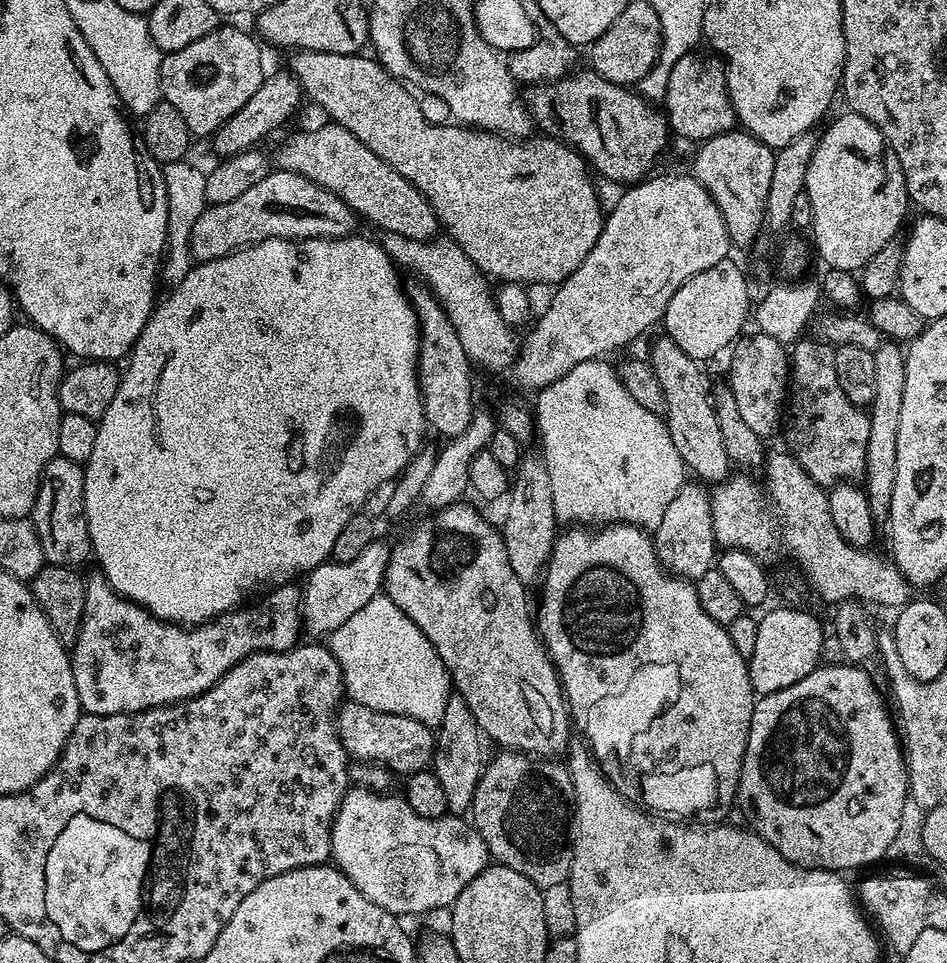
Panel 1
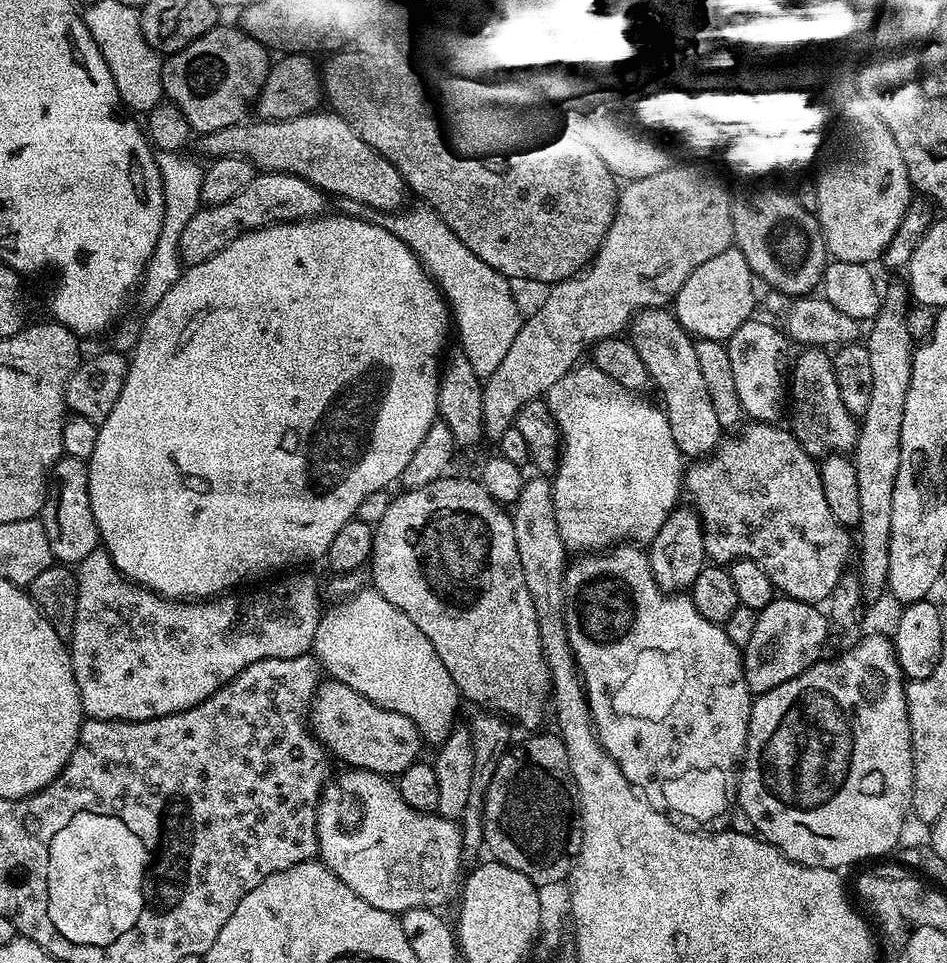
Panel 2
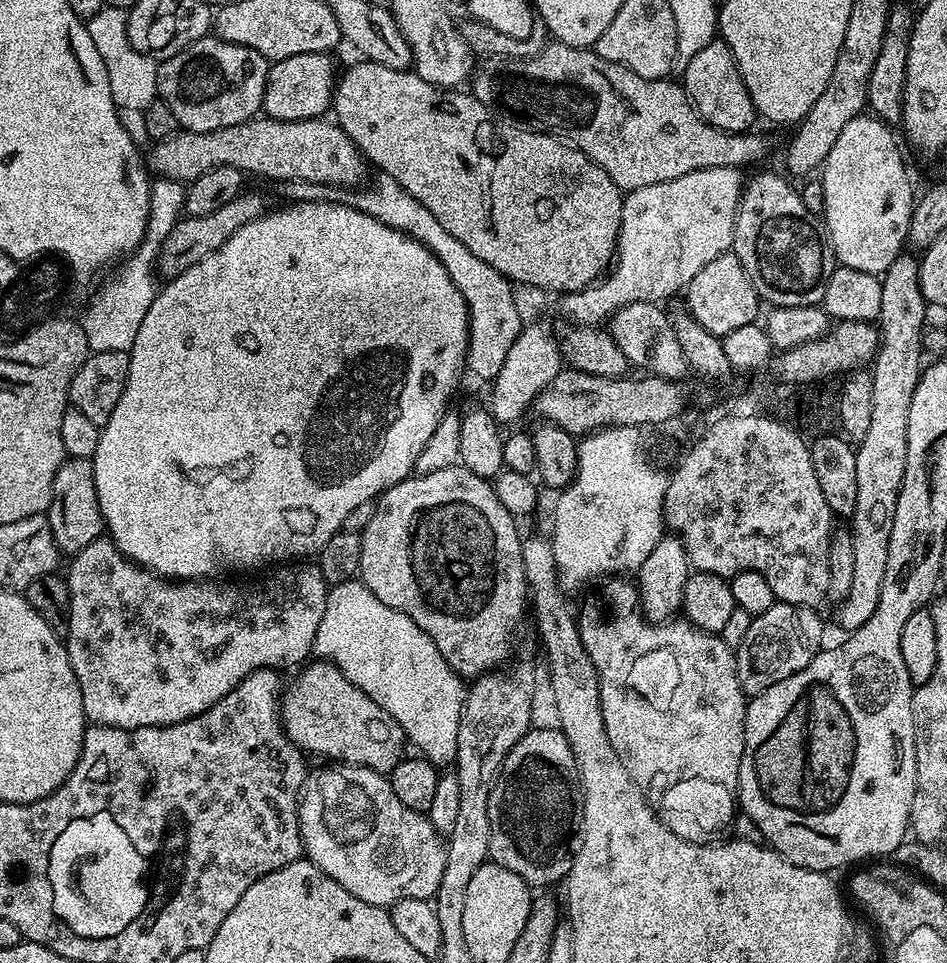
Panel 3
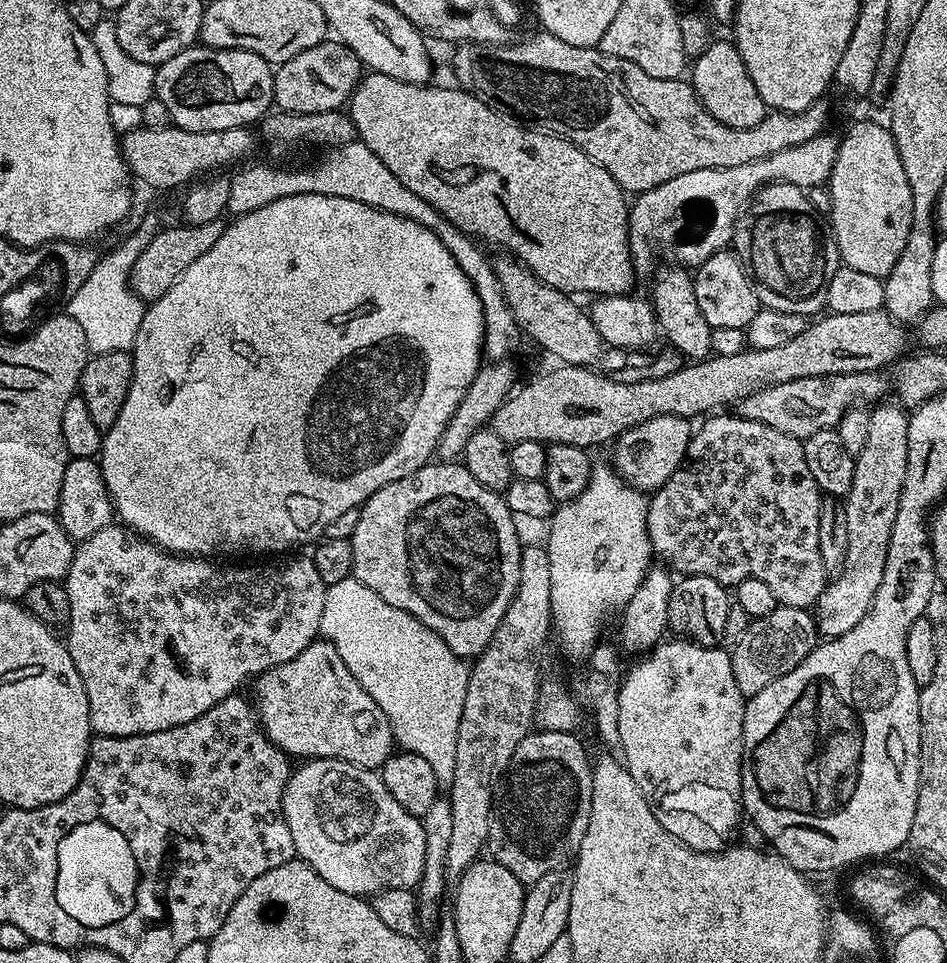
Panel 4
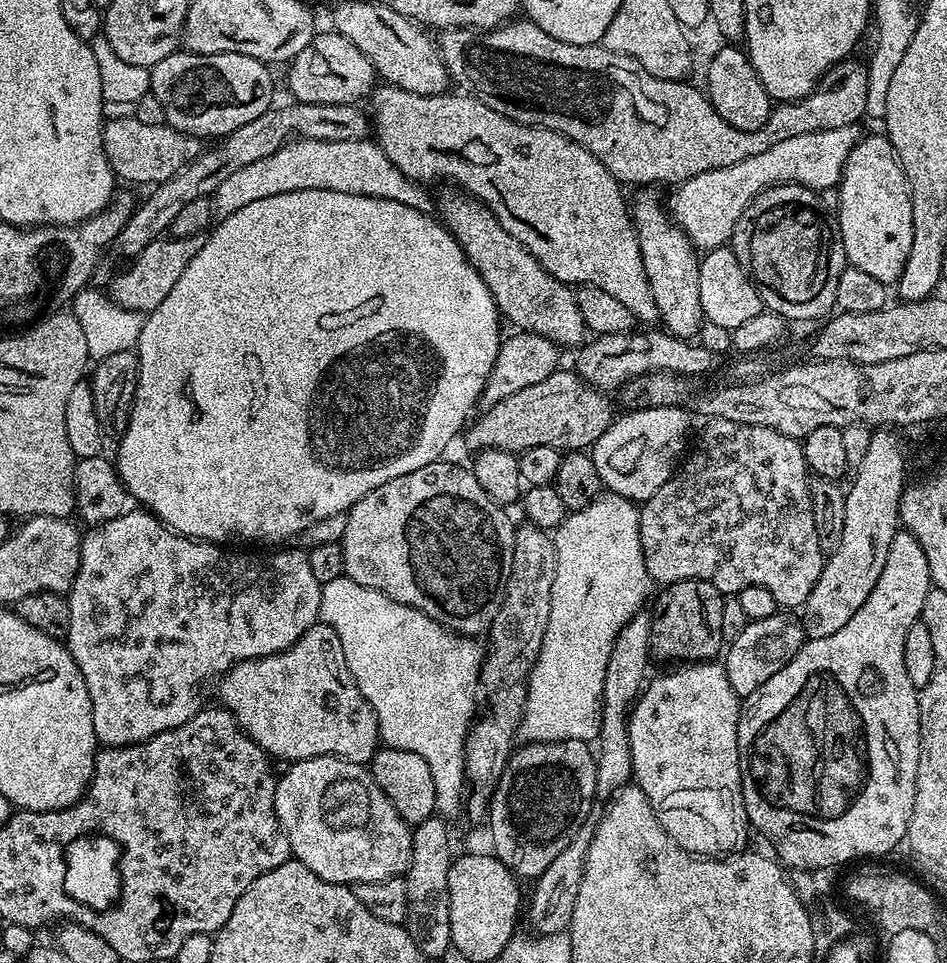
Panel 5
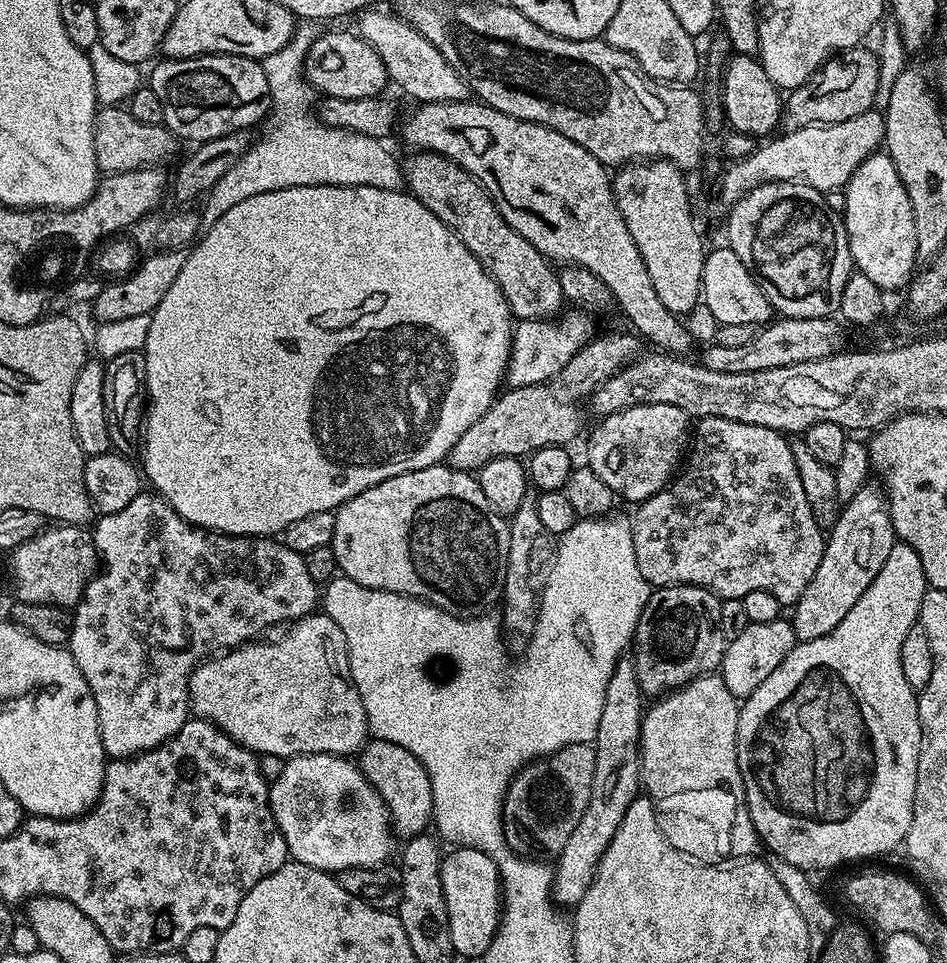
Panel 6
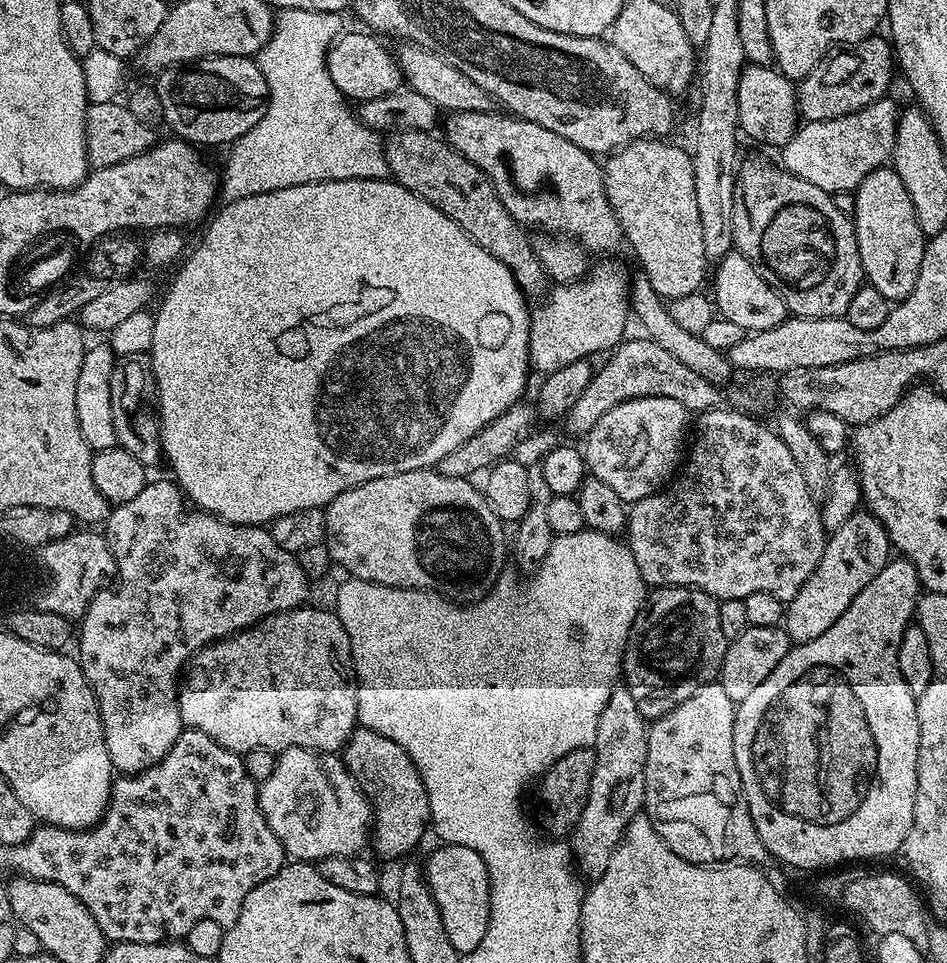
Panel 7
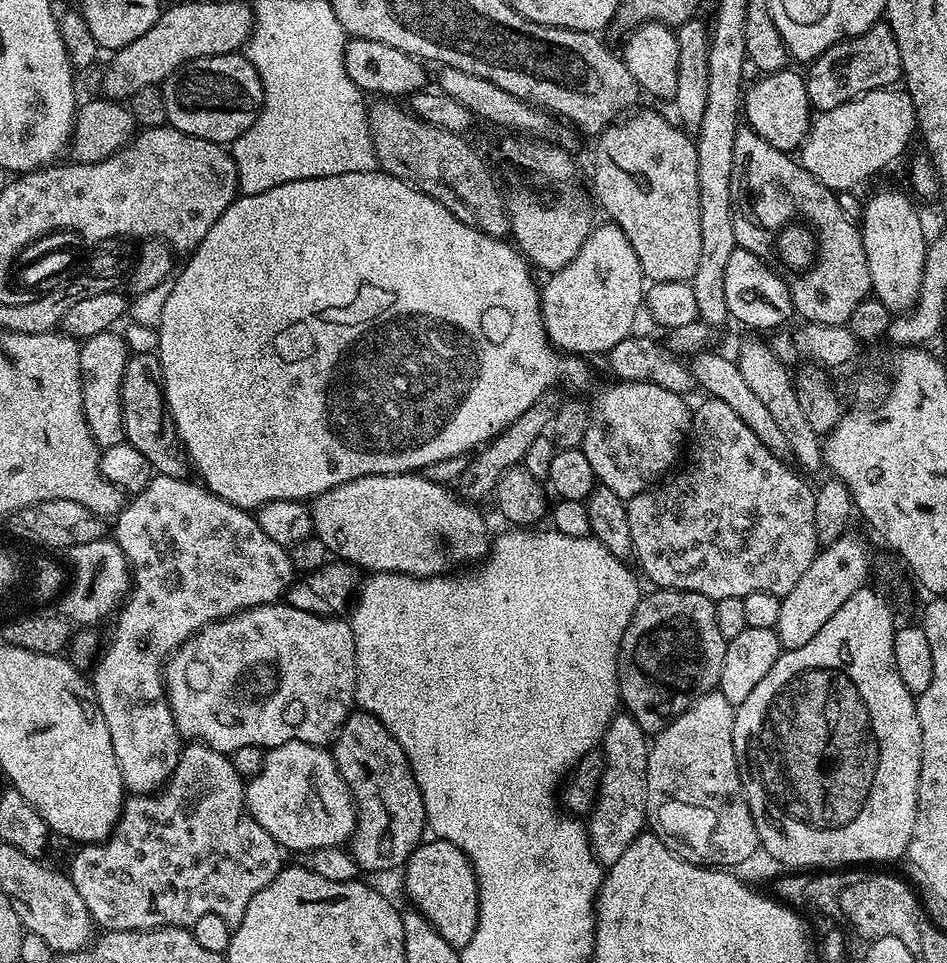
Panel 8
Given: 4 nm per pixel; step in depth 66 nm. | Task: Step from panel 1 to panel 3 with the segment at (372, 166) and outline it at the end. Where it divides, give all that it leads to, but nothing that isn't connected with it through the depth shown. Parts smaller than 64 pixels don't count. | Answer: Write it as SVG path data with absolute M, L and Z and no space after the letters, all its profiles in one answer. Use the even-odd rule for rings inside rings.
M253 118L209 132L189 132L181 130L164 140L155 141L152 149L146 152L146 164L157 177L168 177L181 182L191 182L218 166L234 166L240 172L265 176L279 182L299 182L302 184L330 184L333 186L356 186L364 176L366 161L356 147L356 143L340 129L339 123L328 118L315 120L273 120Z

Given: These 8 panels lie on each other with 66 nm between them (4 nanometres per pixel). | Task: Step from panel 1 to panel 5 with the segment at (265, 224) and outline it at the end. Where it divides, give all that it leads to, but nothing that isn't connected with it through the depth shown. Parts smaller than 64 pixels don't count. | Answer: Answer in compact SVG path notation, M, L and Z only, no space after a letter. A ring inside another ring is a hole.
M203 235L190 238L172 236L152 240L150 246L146 246L146 250L142 250L142 254L131 257L129 264L132 265L125 272L120 272L113 278L112 292L110 291L111 300L128 311L143 314L153 312L155 308L162 306L166 294L170 294L170 290L174 290L174 282L178 282L178 278L182 278L182 270L186 270L186 266L190 266L190 258L194 258L194 254L198 254L198 250L202 250L204 241Z

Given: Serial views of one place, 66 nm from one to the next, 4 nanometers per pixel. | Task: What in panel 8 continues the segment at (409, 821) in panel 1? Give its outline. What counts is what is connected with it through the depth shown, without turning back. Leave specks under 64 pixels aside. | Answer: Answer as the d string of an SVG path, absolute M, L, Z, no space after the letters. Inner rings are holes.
M291 740L277 748L269 748L263 753L264 761L253 780L244 786L244 804L248 812L280 843L281 849L301 854L314 851L318 847L344 846L351 841L352 831L356 829L356 804L352 801L350 790L338 774L338 766L332 761L331 751L327 747Z

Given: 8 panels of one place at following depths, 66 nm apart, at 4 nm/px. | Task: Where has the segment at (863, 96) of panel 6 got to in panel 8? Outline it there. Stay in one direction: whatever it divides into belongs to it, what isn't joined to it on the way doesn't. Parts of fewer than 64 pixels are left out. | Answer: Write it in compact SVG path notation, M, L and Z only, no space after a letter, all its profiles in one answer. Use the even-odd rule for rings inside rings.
M879 22L865 33L830 46L808 69L806 83L813 109L817 113L834 110L834 106L842 106L870 90L891 88L901 79L898 42L888 23Z

